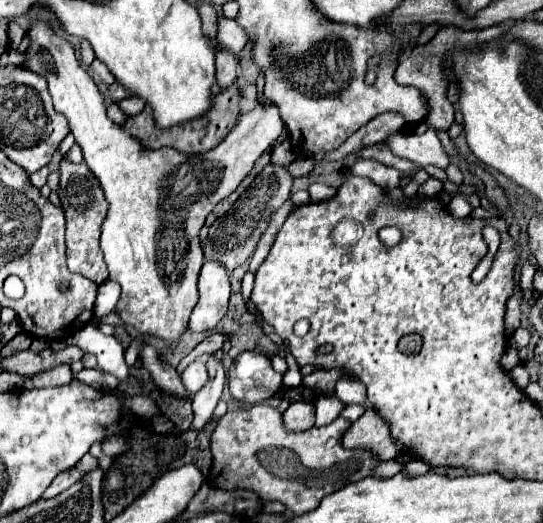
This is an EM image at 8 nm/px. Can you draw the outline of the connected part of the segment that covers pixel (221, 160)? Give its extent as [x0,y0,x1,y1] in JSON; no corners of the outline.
[21,18,285,352]

